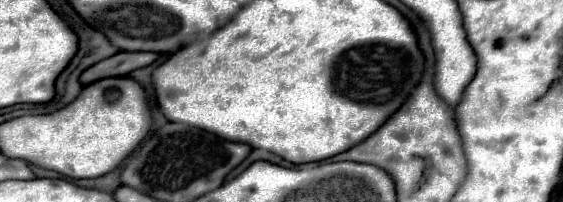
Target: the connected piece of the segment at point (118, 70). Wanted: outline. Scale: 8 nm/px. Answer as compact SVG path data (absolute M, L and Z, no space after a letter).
M120 51L120 53L112 55L112 57L106 57L106 59L94 63L86 71L82 71L80 83L90 85L90 83L94 83L98 79L128 75L134 69L140 69L140 67L146 67L146 65L154 63L156 57L158 57L156 53L126 53L126 51Z

